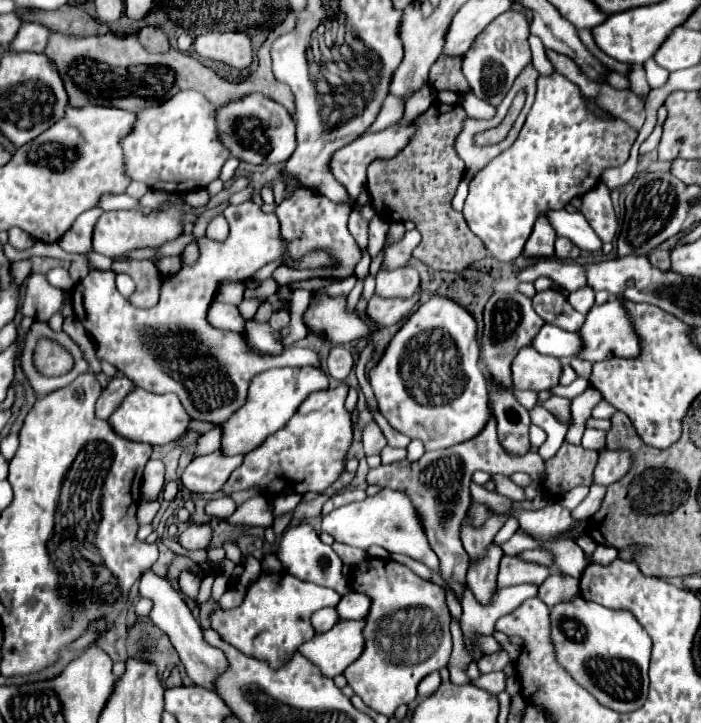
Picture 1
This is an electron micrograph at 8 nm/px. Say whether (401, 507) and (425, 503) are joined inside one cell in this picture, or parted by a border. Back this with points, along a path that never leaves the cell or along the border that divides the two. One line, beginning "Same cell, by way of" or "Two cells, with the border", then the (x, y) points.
Two cells, with the border (383, 489), (400, 491), (410, 497), (416, 512), (419, 514), (428, 544), (436, 553), (437, 559), (439, 559), (439, 571)

